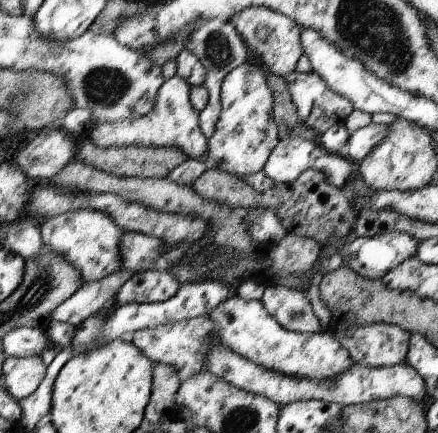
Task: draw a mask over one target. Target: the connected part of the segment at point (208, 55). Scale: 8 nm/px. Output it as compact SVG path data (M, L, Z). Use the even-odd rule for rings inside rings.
M210 19L209 21L199 23L197 28L189 34L184 49L189 50L191 54L195 54L195 57L203 64L207 72L205 82L203 82L202 86L207 88L208 104L207 107L199 113L199 128L201 128L203 135L209 139L215 134L215 128L221 115L221 82L225 80L225 76L227 76L229 72L234 72L239 64L254 59L248 51L248 47L237 33L237 30L235 30L235 26L233 26L230 21L223 21L221 19Z

